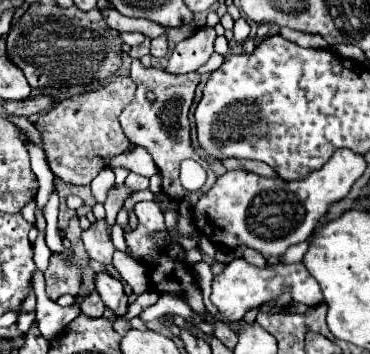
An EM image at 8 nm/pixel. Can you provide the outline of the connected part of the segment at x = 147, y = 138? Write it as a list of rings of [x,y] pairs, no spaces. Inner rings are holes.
[[[132,60],[132,68],[130,68],[130,76],[136,82],[136,96],[134,100],[122,110],[120,114],[120,124],[124,128],[124,134],[128,136],[130,142],[136,142],[138,146],[146,148],[152,156],[152,160],[156,162],[160,174],[162,174],[162,190],[164,194],[168,194],[172,200],[184,200],[190,206],[194,206],[200,198],[202,192],[206,192],[214,180],[216,174],[212,170],[208,170],[208,178],[206,178],[206,186],[198,192],[188,192],[182,188],[180,178],[178,178],[178,168],[180,162],[184,158],[192,158],[196,162],[200,162],[202,158],[196,154],[196,150],[192,148],[190,142],[190,122],[188,122],[188,110],[194,98],[194,90],[200,82],[200,76],[196,72],[188,72],[188,74],[166,74],[158,68],[144,68],[140,64],[140,60]]]

